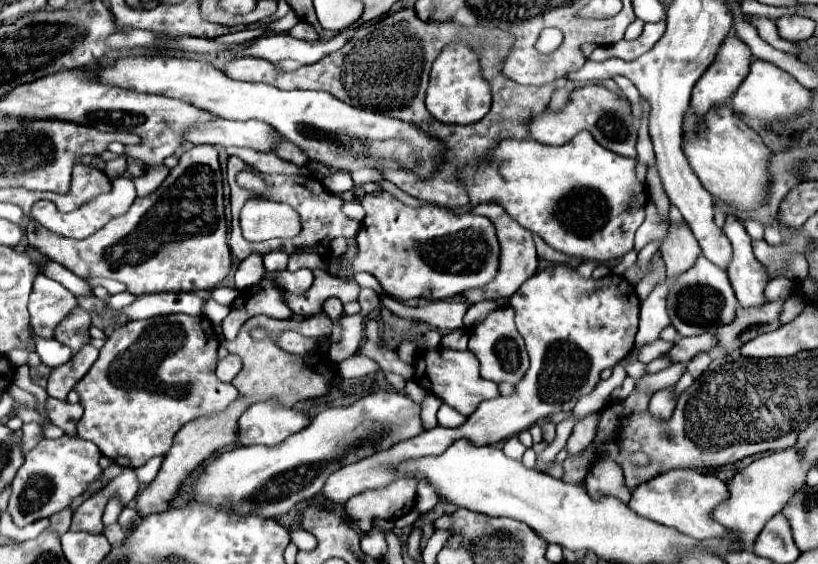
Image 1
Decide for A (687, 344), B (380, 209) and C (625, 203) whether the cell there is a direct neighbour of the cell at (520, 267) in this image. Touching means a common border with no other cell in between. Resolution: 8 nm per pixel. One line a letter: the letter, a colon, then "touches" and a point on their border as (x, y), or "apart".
A: apart
B: touches (499, 250)
C: touches (507, 213)

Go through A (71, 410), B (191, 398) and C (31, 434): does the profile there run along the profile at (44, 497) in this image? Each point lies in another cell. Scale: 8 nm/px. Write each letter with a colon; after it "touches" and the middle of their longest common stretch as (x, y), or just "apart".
A: touches (69, 435)
B: touches (92, 442)
C: touches (34, 447)

